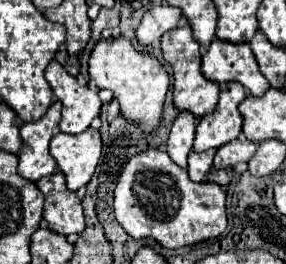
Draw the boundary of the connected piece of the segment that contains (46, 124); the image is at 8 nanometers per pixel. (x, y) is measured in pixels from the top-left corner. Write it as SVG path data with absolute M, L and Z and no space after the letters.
M53 102L41 120L21 126L23 146L19 152L19 176L37 182L57 172L57 164L49 154L49 142L57 134L59 120L61 104Z

